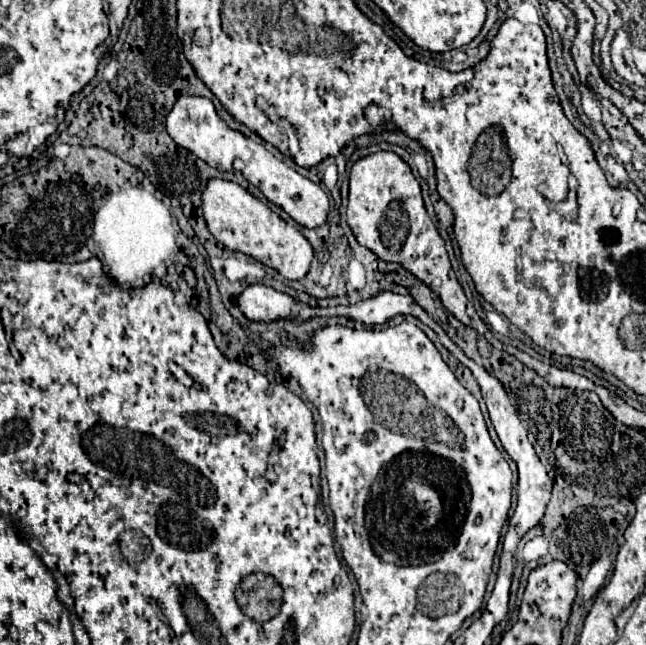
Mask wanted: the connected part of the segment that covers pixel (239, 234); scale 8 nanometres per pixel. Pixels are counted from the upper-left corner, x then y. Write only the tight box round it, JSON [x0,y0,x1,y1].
[203,178,313,280]

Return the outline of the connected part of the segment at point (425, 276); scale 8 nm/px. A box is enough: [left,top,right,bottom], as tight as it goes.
[347,152,489,336]

